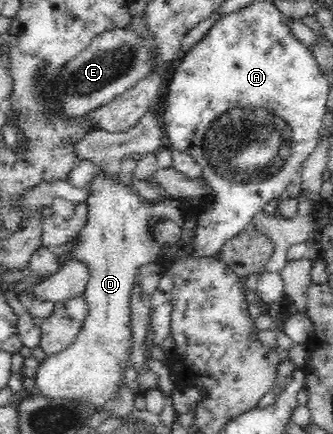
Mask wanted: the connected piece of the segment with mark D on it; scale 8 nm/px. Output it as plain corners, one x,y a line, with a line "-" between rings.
98,167
98,174
96,177
93,178
88,184
87,188
90,190
90,195
85,200
86,206
87,206
87,217
86,217
86,224
84,225
84,228
79,232
79,237
74,241
74,246
69,250
67,253
71,252
73,254
72,259
80,260
86,265
88,265
89,270
89,282
87,283
86,291
84,292
83,296
86,300
86,303
88,304
88,317
86,318
86,321
84,322
84,327
82,328
82,331
78,332
77,340
70,346
66,347
65,350
62,353
59,353
55,356
47,356
44,362
39,366
39,369
37,371
37,376
35,378
35,388
36,392
52,399
64,399
64,400
76,400
80,401
80,403
88,403
88,405
93,408
94,414
102,414
106,408
108,408
107,404
112,400
115,399
115,394
119,391
119,388
124,383
130,383
130,382
123,382
123,370
125,369
125,366
128,365
128,362
131,362
131,350
132,350
132,330
130,329
131,326
131,308
130,308
130,296
132,292
132,288
134,284
136,283
136,279
138,276
139,269
143,267
146,264
150,264
150,262
157,261
157,256
161,252
162,246
158,244
154,239
152,239
152,236
150,236
150,232
148,232
148,222
152,220
152,218
160,218
162,220
170,219
174,221
174,223
178,224
181,228
184,225
185,219
184,219
184,203
176,197
169,197
166,196
164,200
162,200
162,203
160,204
154,204
150,205
148,203
148,199
142,197
141,195
138,195
137,191
132,191
130,185
126,185
124,182
120,181
120,178
118,177
118,174
112,175
112,173
108,173
108,171
104,171
102,167

